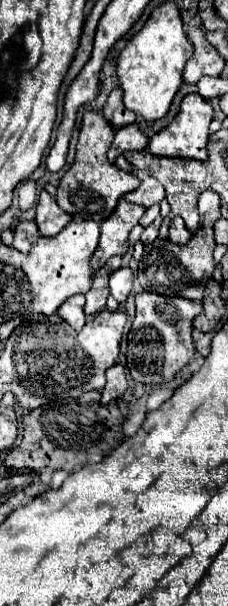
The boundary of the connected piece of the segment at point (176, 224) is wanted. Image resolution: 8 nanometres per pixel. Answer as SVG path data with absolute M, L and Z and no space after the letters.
M173 217L171 223L169 223L169 239L175 243L175 245L185 245L189 239L191 239L191 233L189 229L183 225L183 219L181 217Z

